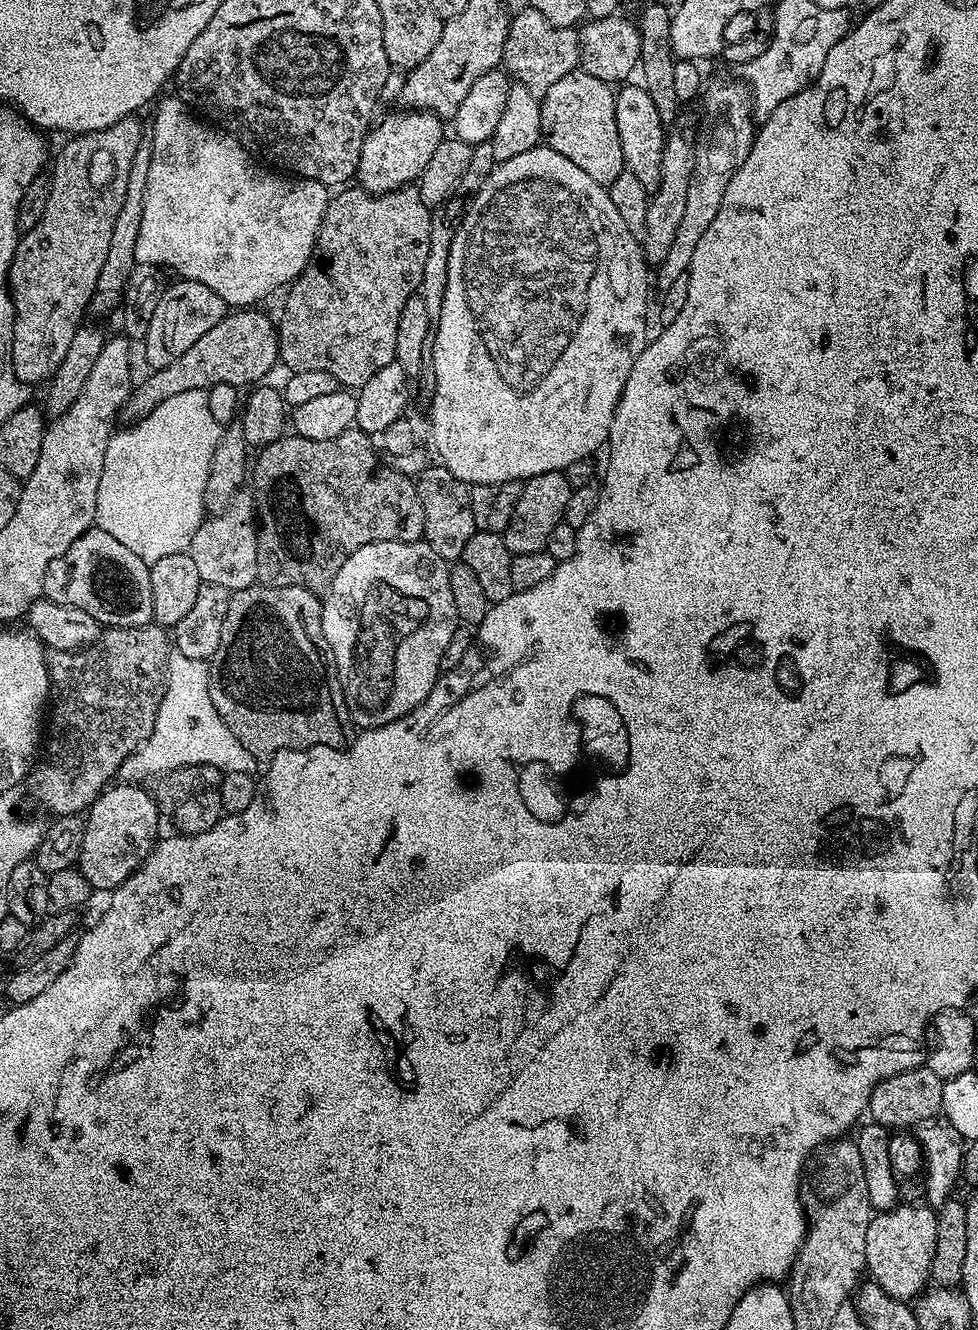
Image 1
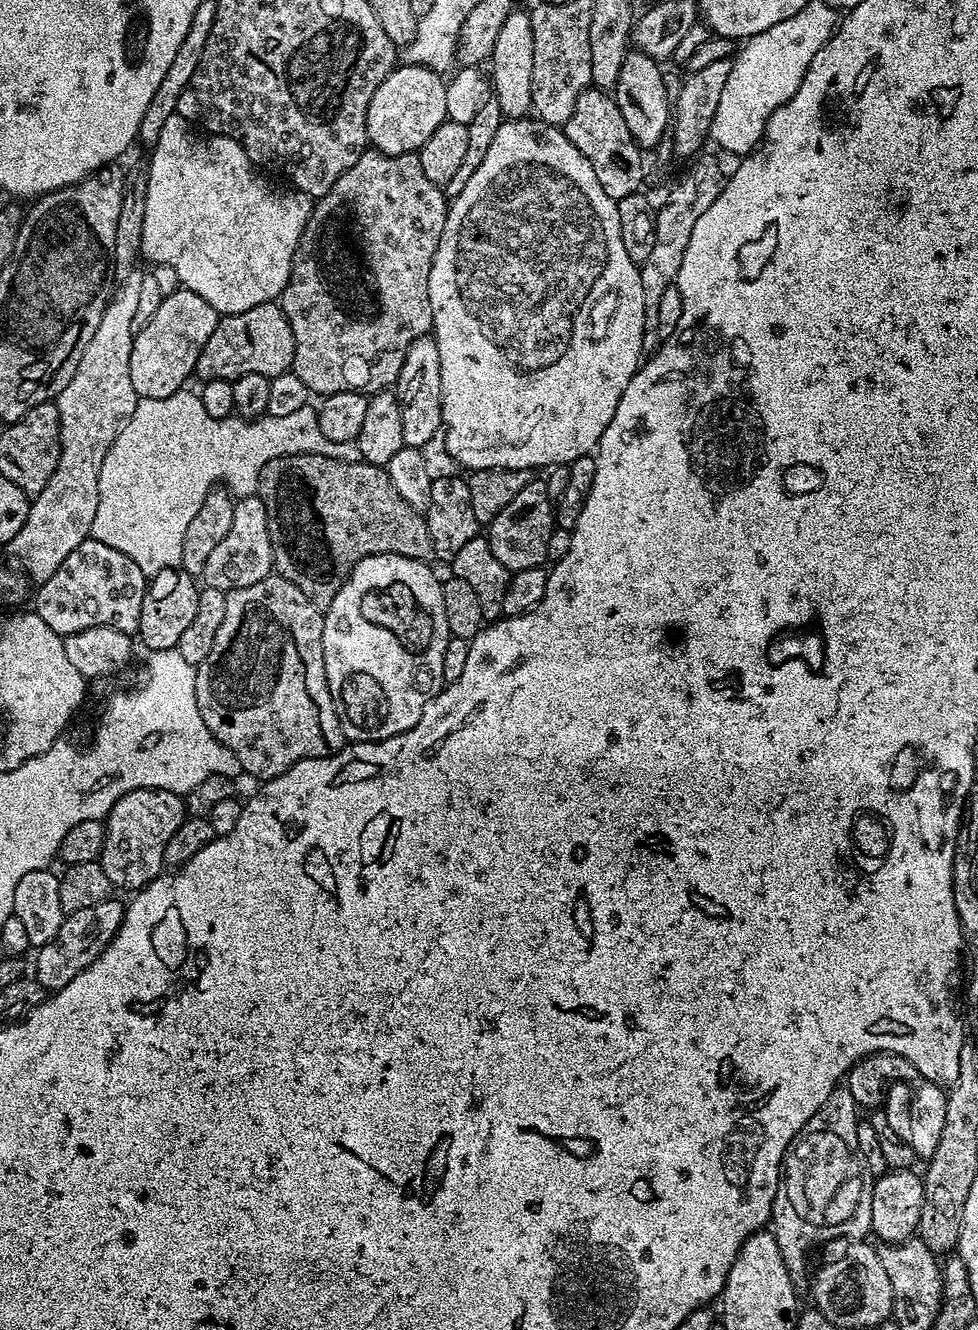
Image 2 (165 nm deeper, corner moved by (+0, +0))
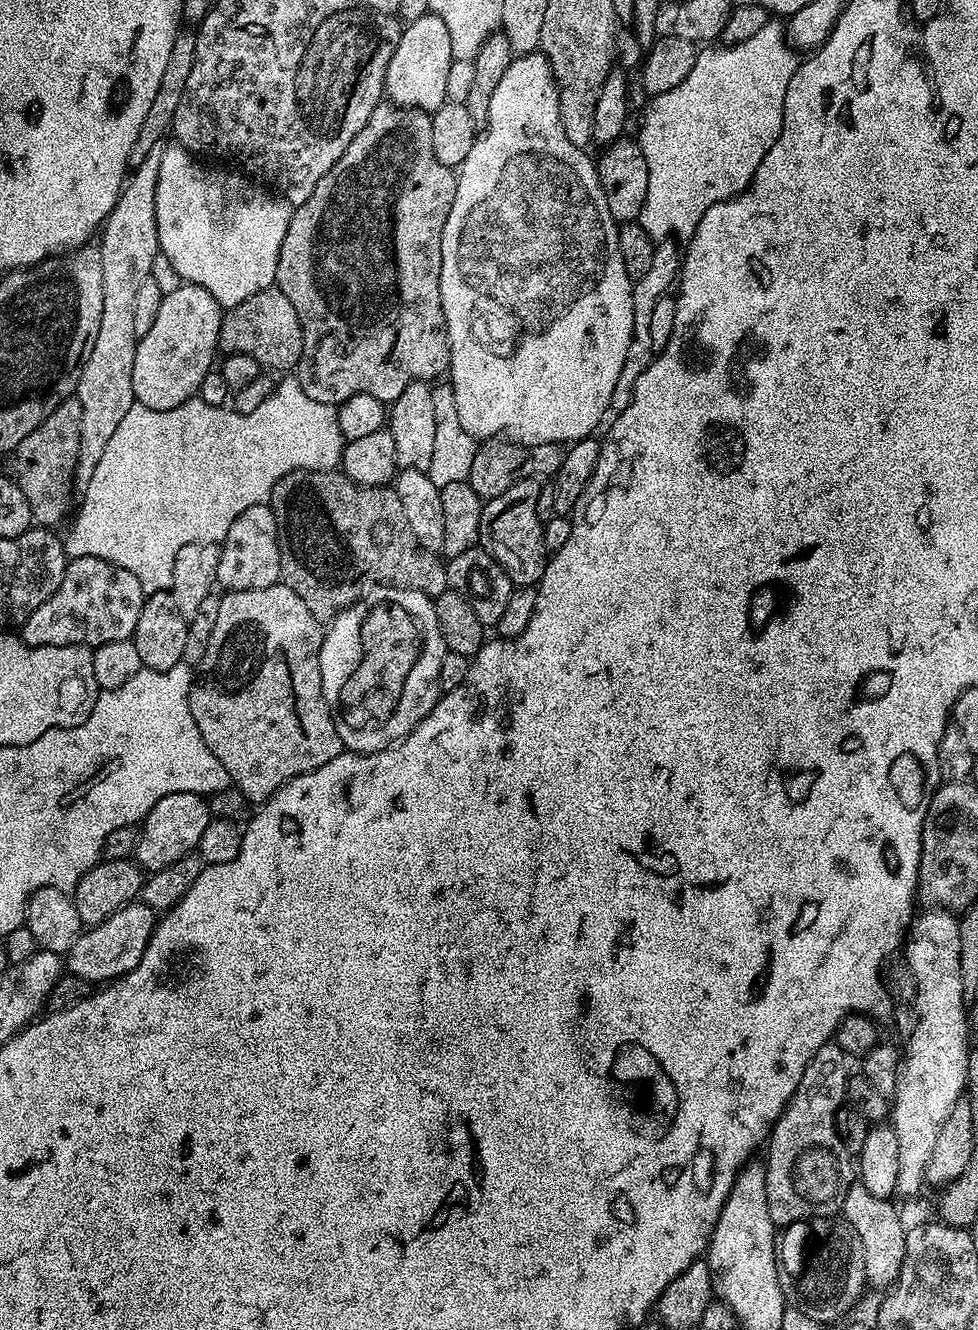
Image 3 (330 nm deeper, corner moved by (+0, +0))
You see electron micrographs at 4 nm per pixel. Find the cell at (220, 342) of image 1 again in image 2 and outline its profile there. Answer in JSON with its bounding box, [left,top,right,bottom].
[195,303,294,380]

